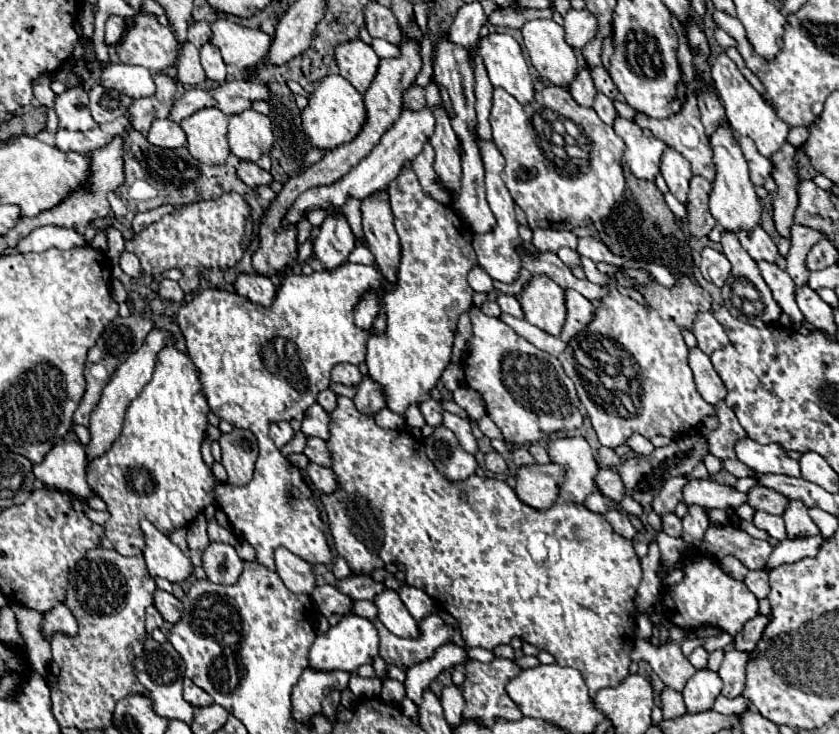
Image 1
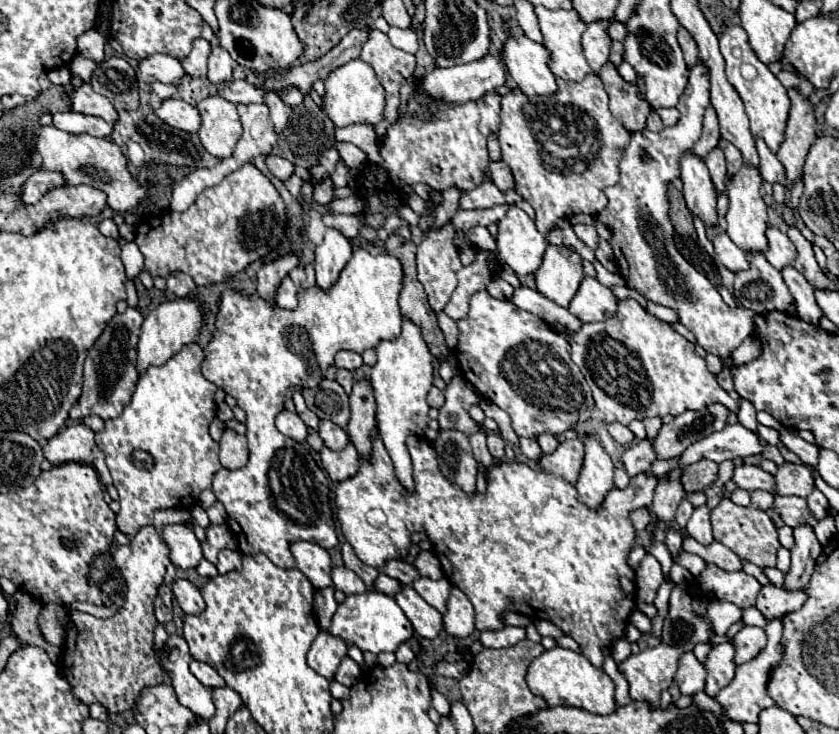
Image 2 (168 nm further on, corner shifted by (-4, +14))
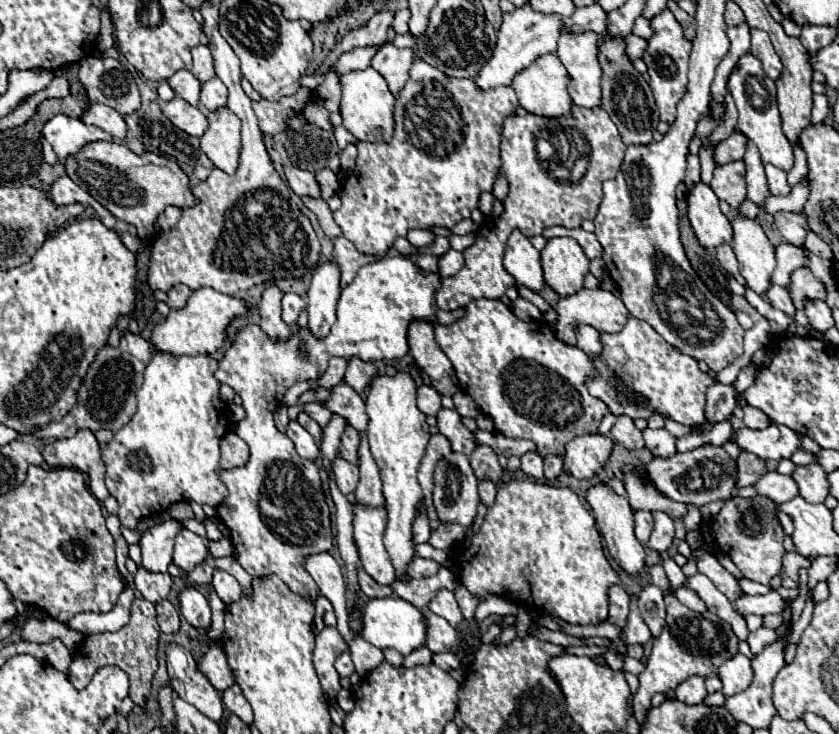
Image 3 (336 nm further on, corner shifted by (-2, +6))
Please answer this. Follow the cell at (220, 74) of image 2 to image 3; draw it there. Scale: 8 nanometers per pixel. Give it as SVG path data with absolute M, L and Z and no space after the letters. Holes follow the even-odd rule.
M213 77L201 85L201 103L213 111L227 103L227 89L219 77Z

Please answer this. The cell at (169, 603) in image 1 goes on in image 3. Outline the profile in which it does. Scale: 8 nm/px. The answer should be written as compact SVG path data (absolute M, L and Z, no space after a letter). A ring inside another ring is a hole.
M185 587L179 593L183 617L197 629L207 629L211 625L211 609L207 599L193 587Z

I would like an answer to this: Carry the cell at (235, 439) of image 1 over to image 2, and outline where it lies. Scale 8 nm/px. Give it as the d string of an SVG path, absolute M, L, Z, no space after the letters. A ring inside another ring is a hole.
M225 429L219 445L219 461L225 469L241 469L243 465L247 465L249 449L245 435L235 433L233 429Z

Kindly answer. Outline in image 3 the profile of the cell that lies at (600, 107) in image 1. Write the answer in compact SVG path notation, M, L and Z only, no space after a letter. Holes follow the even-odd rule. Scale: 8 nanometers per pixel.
M605 37L599 49L599 63L603 69L603 99L601 107L609 113L611 121L617 125L621 139L625 145L647 145L653 141L653 131L659 123L659 113L655 107L655 99L651 87L643 81L641 73L635 71L631 61L625 55L625 43Z

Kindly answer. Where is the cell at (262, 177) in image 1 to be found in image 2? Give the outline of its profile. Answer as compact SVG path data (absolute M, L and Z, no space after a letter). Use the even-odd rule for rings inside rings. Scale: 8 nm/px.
M269 155L269 157L267 157L267 167L271 169L273 175L277 175L277 177L283 179L283 181L289 179L289 177L293 175L293 171L295 171L293 163L289 163L287 159L277 157L277 155Z

